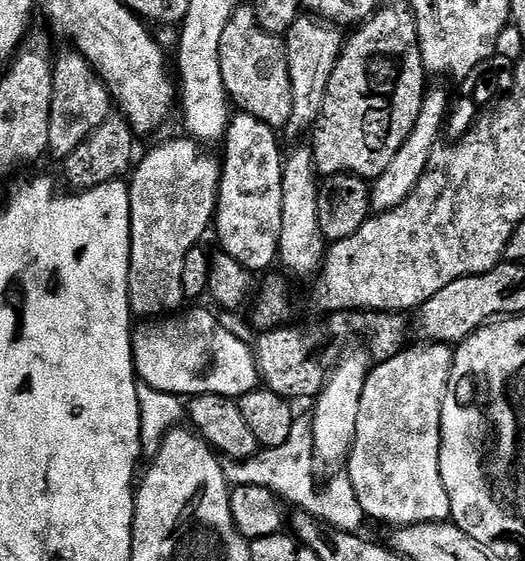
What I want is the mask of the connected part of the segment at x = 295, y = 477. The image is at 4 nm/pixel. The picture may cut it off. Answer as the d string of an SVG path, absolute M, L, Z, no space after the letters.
M299 414L297 416L297 419L290 429L289 438L285 440L284 443L282 443L281 447L274 447L270 449L263 448L262 450L259 450L255 456L251 457L248 461L237 461L235 463L228 463L224 465L224 477L227 479L229 486L235 487L237 485L257 485L258 487L266 487L268 490L270 490L273 494L280 497L280 499L283 502L286 502L289 506L295 507L297 510L300 510L301 512L306 512L311 514L312 517L317 517L323 524L328 524L333 529L338 530L344 530L347 533L357 533L359 532L362 527L362 523L365 524L366 518L364 515L364 512L362 511L361 504L358 503L358 497L354 495L354 487L353 484L350 483L348 477L346 475L340 475L340 477L336 477L329 481L328 485L324 486L321 493L318 491L318 487L316 485L316 481L314 479L314 471L316 471L316 464L315 464L315 457L313 455L313 425L312 425L312 419L311 416L308 416L307 414Z

